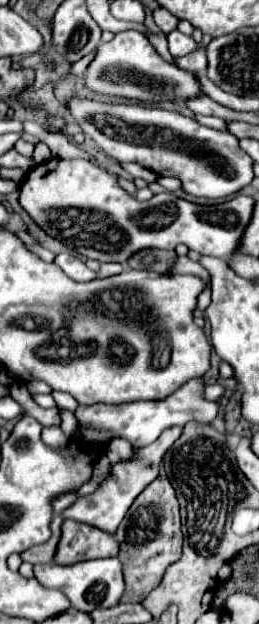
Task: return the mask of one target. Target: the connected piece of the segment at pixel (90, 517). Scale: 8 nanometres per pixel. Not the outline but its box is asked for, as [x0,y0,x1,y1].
[63,426,183,534]

